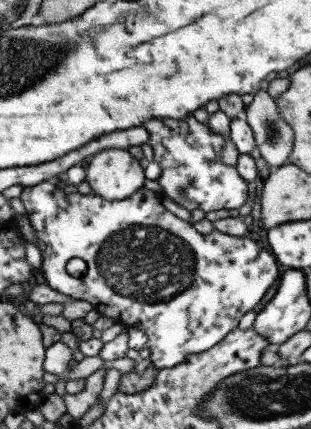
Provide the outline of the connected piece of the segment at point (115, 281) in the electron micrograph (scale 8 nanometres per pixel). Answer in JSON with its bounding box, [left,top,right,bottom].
[19,181,279,368]

